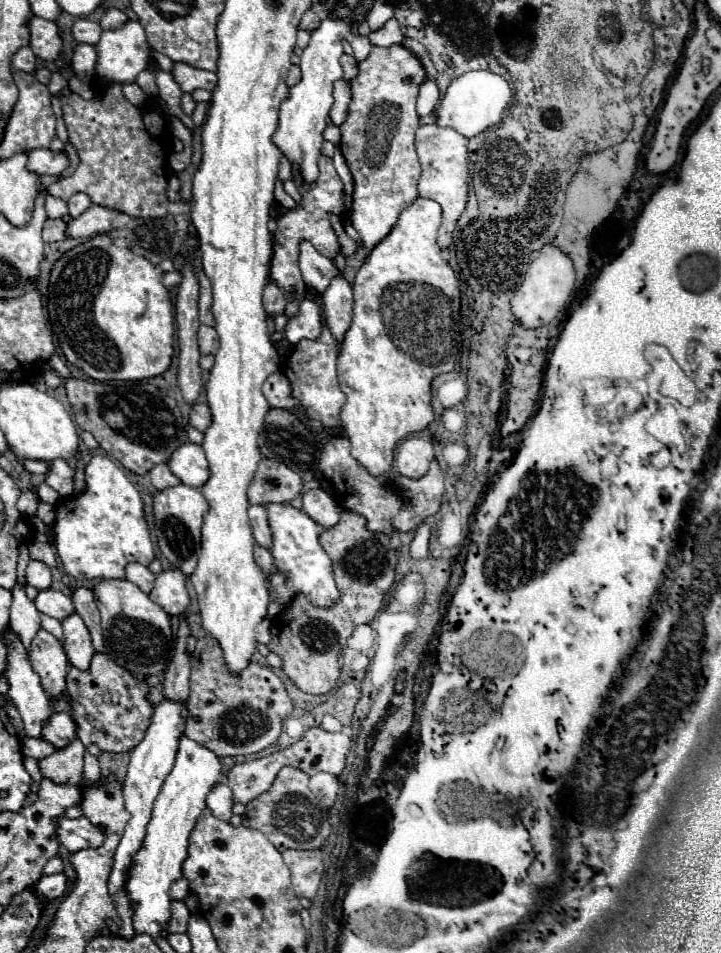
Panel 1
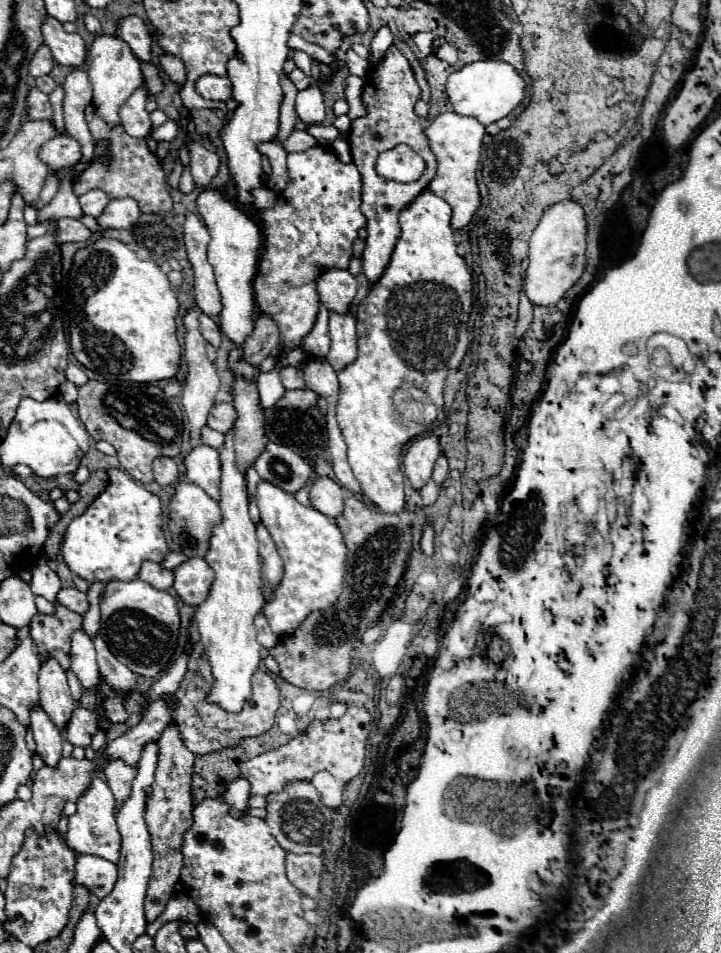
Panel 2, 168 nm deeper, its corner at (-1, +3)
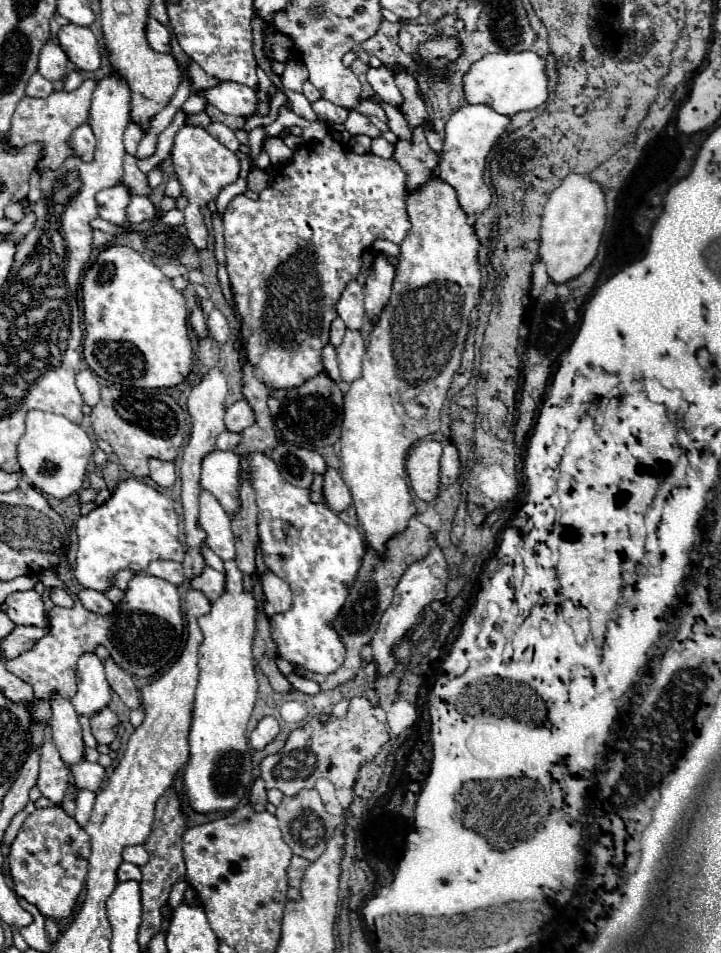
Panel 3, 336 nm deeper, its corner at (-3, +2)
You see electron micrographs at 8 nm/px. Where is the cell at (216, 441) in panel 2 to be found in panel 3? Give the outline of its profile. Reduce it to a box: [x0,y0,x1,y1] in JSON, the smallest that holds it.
[216,430,240,450]

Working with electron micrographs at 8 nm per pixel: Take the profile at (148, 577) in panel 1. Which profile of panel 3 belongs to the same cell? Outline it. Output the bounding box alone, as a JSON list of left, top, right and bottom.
[146,562,184,586]

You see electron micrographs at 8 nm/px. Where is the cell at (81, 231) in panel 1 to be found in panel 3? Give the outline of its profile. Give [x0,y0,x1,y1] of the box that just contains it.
[126,196,156,224]

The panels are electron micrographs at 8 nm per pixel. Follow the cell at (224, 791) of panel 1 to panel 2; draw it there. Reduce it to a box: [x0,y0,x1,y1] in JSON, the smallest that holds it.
[220,779,250,817]

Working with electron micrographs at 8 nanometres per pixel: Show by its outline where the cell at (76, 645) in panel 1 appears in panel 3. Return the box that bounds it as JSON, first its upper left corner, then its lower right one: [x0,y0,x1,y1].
[70,654,112,718]

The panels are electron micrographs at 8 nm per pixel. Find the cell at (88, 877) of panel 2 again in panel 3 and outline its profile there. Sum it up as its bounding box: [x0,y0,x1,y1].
[118,862,142,882]

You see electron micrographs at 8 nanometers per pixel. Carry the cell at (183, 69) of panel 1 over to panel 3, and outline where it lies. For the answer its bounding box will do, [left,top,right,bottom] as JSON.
[206,82,256,118]

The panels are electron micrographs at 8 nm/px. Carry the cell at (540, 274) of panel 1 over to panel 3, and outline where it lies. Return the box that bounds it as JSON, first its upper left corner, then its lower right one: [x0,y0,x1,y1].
[540,174,606,284]

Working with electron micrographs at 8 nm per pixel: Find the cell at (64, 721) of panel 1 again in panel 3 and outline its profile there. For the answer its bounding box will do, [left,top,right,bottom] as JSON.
[90,708,120,744]

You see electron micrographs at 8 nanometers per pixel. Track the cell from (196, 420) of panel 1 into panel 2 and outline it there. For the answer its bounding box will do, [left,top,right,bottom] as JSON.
[208,403,236,433]

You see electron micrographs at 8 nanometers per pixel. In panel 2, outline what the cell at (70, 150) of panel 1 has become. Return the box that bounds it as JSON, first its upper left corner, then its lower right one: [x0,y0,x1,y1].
[31,174,58,210]

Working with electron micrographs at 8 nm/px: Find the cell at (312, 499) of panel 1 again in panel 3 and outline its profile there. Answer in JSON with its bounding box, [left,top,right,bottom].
[324,468,352,512]

